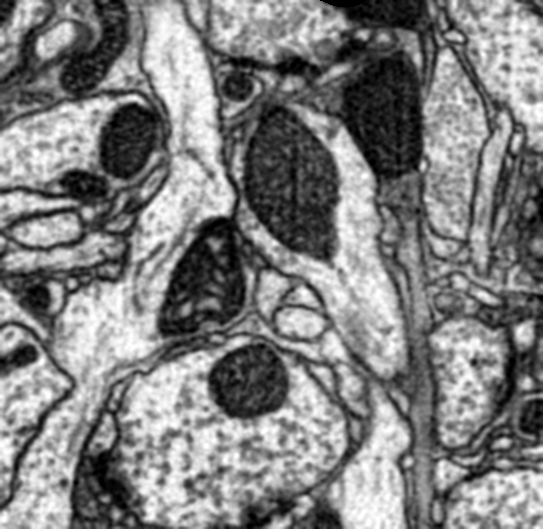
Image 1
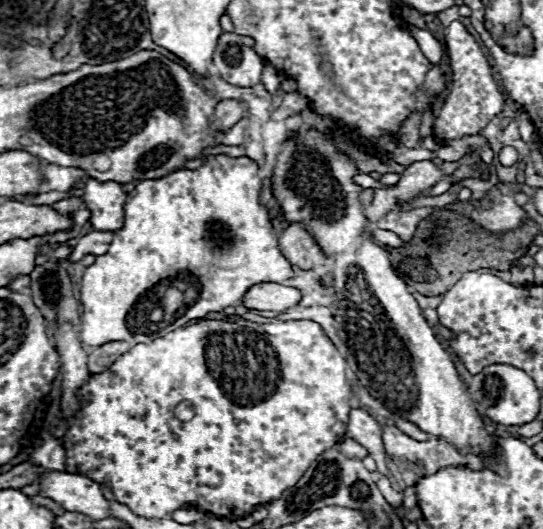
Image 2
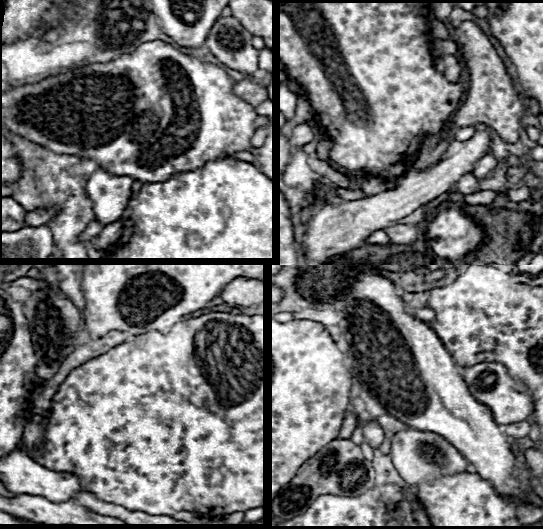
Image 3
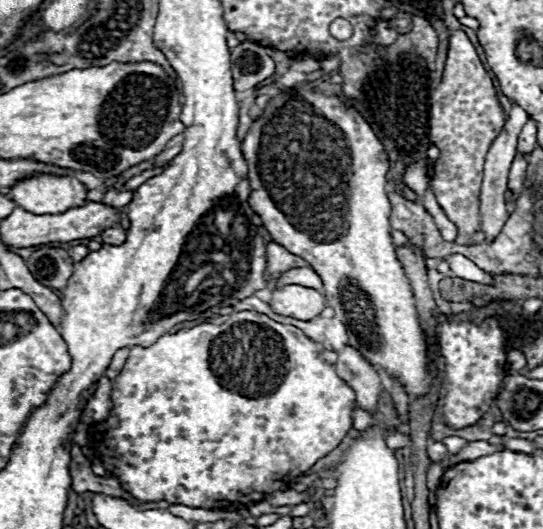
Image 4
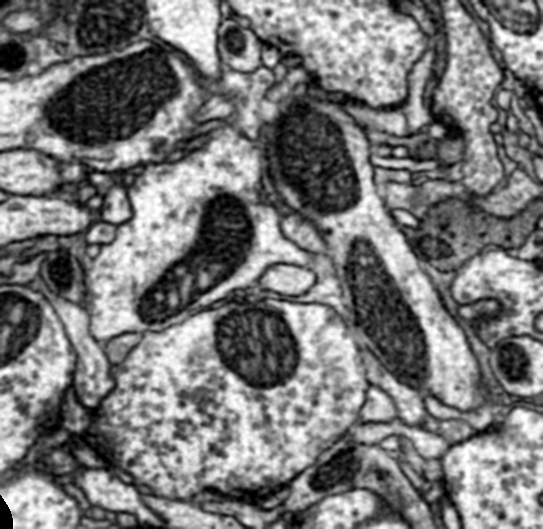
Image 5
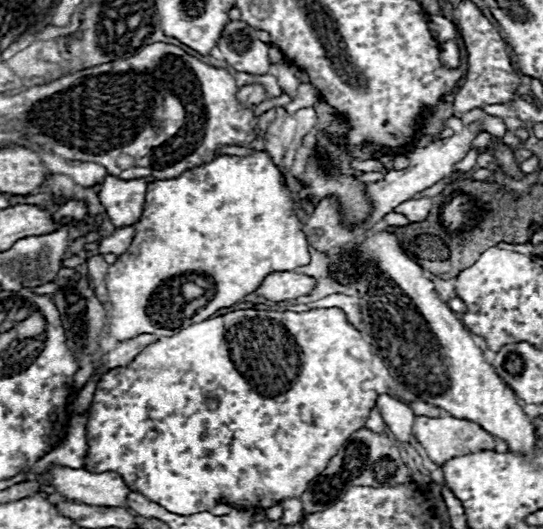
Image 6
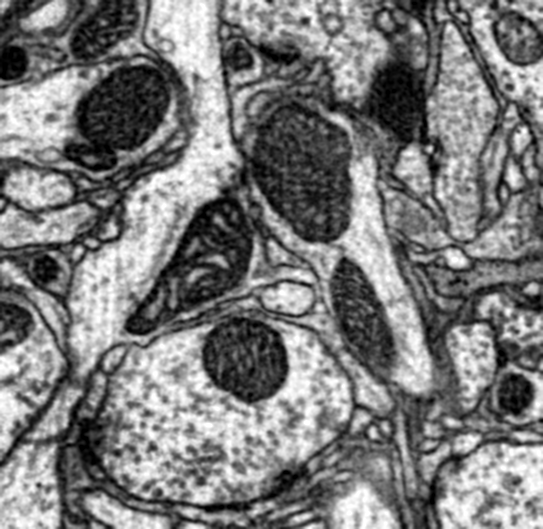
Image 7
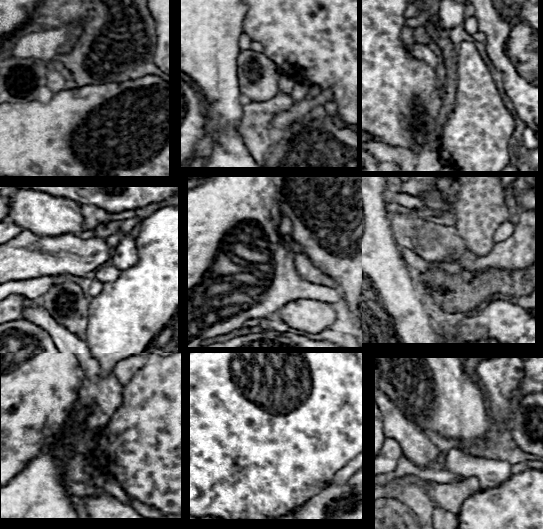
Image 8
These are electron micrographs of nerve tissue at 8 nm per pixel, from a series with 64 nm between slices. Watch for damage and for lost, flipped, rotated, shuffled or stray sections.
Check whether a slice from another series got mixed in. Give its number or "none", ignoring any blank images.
none

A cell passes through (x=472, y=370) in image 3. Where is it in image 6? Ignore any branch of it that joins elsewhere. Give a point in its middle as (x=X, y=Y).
(x=536, y=377)

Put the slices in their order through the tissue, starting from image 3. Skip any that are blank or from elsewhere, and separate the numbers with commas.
3, 6, 2, 5, 8, 7, 4, 1

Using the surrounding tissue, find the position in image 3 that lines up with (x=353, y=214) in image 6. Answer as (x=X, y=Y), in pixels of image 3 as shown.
(x=343, y=231)

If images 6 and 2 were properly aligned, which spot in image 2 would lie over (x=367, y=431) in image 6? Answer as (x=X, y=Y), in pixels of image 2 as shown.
(x=339, y=446)

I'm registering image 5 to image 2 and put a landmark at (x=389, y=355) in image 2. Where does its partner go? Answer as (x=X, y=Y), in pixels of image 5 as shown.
(x=402, y=332)

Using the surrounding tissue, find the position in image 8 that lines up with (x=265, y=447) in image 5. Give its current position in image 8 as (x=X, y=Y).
(x=272, y=476)

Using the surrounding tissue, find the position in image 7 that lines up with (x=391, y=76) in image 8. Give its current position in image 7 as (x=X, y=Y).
(x=375, y=57)

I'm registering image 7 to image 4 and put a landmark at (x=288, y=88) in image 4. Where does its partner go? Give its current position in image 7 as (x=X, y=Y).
(x=281, y=84)

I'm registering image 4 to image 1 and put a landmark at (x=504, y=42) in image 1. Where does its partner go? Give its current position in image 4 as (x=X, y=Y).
(x=520, y=30)

